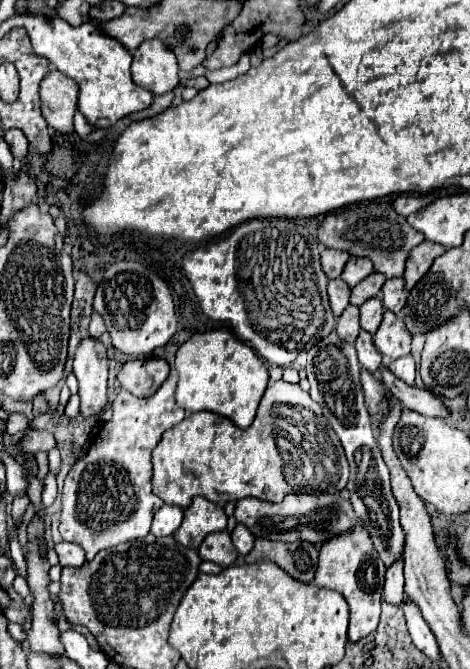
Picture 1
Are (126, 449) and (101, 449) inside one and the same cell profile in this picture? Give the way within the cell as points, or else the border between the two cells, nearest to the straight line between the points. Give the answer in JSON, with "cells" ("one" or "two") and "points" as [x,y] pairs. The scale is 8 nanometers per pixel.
{"cells":"one","points":[[122,446]]}

